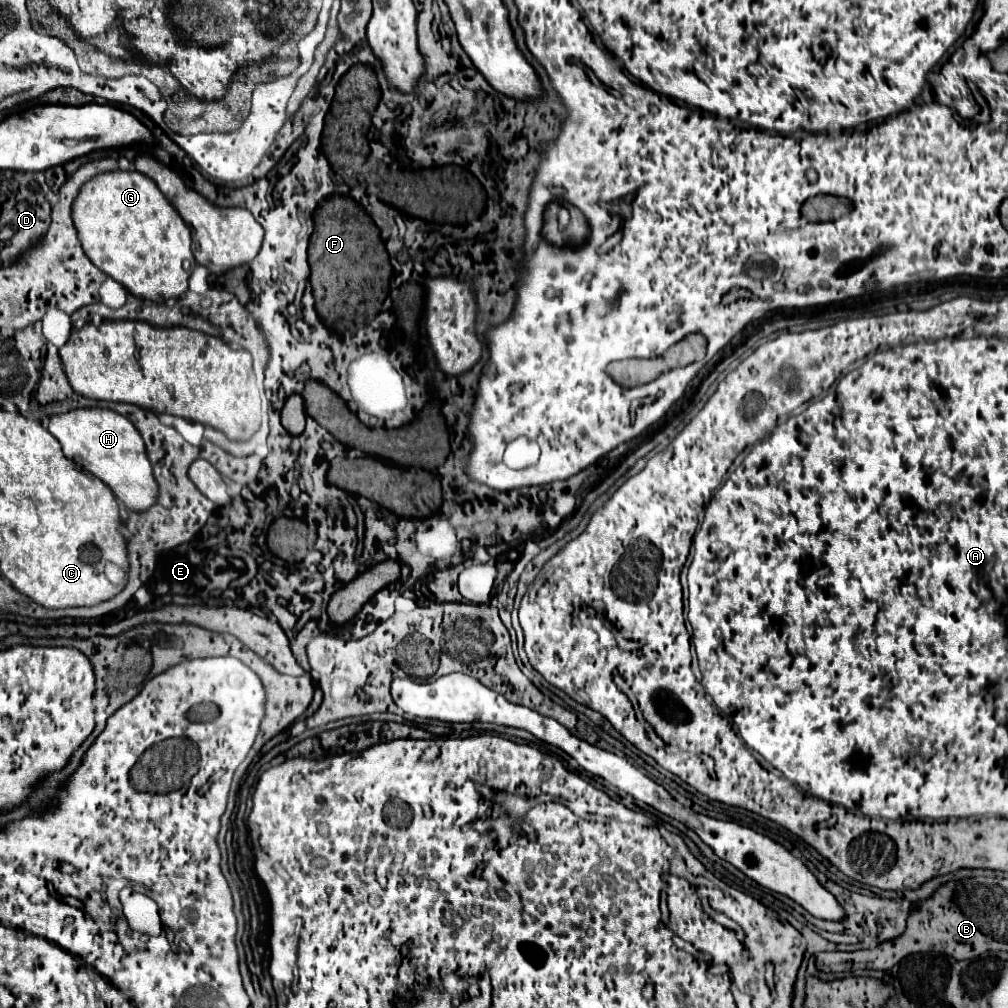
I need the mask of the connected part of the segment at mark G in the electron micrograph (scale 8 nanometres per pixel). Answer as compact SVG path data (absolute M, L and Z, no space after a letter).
M115 170L89 180L73 202L73 222L87 258L101 272L123 284L133 296L161 304L187 292L189 276L196 265L191 249L191 229L185 226L181 216L177 216L177 210L169 204L169 200L165 200L157 184L153 184L153 180L149 180L141 172Z

